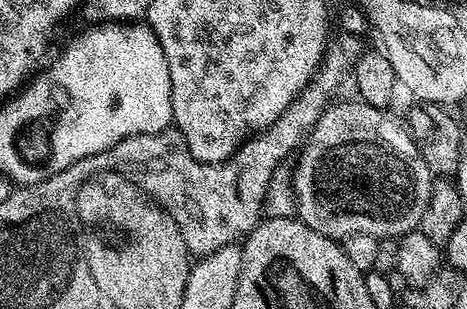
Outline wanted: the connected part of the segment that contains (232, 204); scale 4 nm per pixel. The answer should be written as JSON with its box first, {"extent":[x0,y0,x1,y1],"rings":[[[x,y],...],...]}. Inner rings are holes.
{"extent":[118,36,362,256],"rings":[[[340,36],[337,42],[336,39],[329,41],[316,75],[289,104],[286,112],[278,116],[273,126],[252,135],[234,157],[221,162],[219,166],[194,160],[186,140],[175,128],[157,134],[139,134],[120,142],[118,153],[121,164],[128,166],[140,158],[140,189],[167,212],[174,224],[178,224],[189,255],[205,256],[218,252],[218,248],[233,245],[260,225],[260,209],[265,209],[268,186],[284,162],[280,150],[284,154],[295,155],[301,149],[302,143],[337,97],[335,94],[339,92],[340,85],[353,77],[356,63],[362,57],[360,45],[361,39],[351,36]]]}

